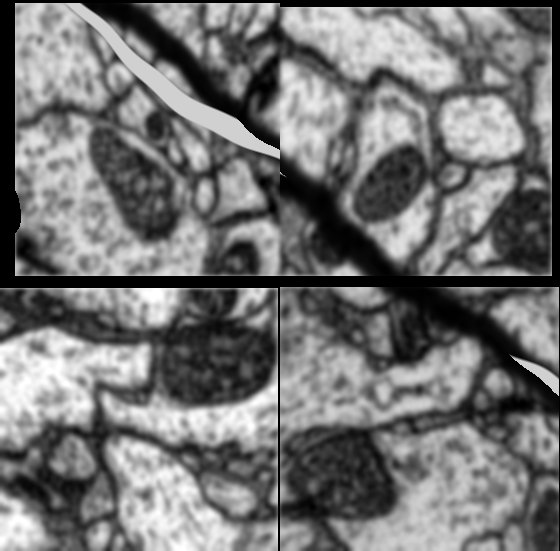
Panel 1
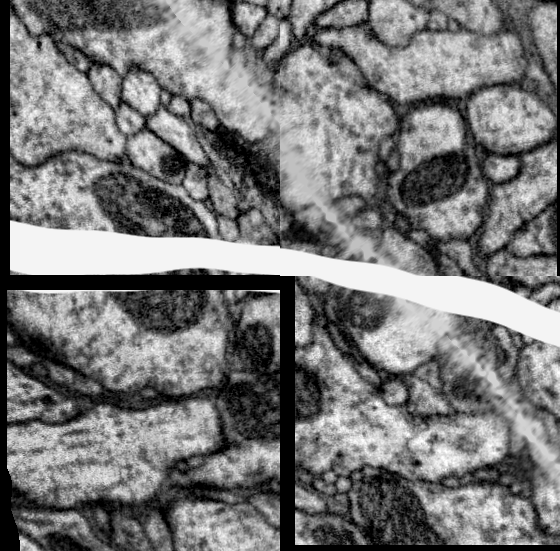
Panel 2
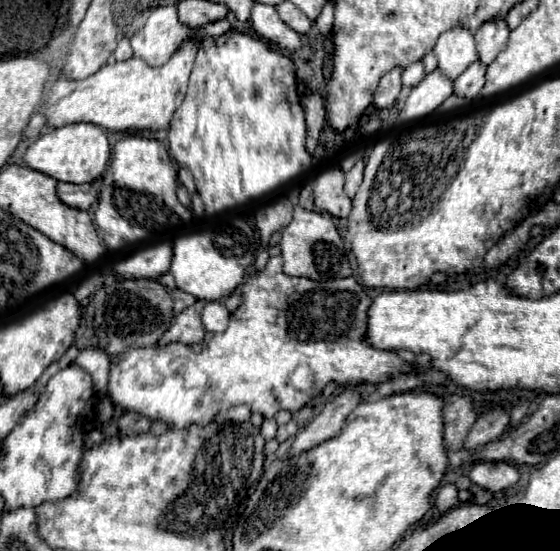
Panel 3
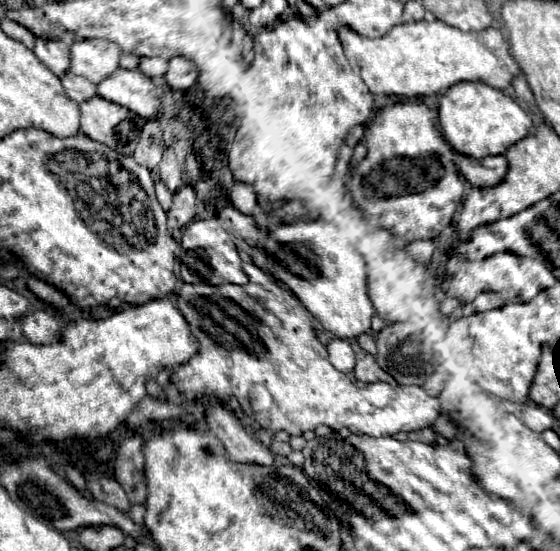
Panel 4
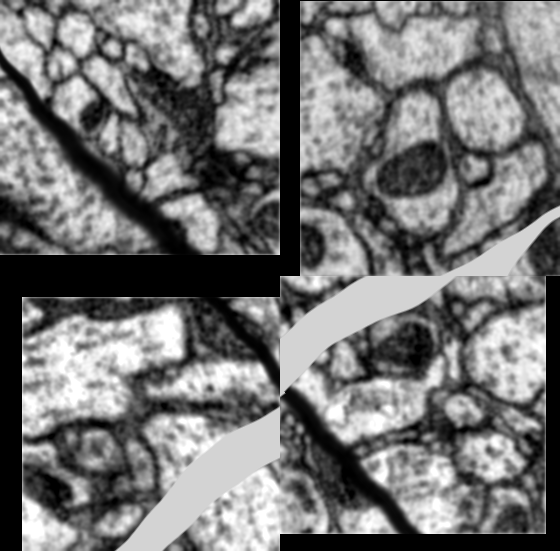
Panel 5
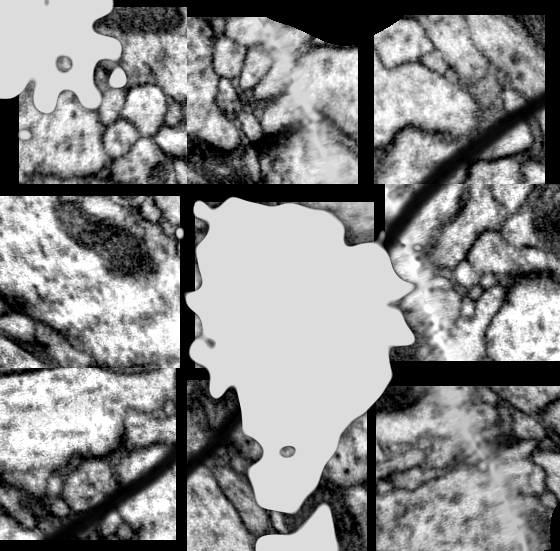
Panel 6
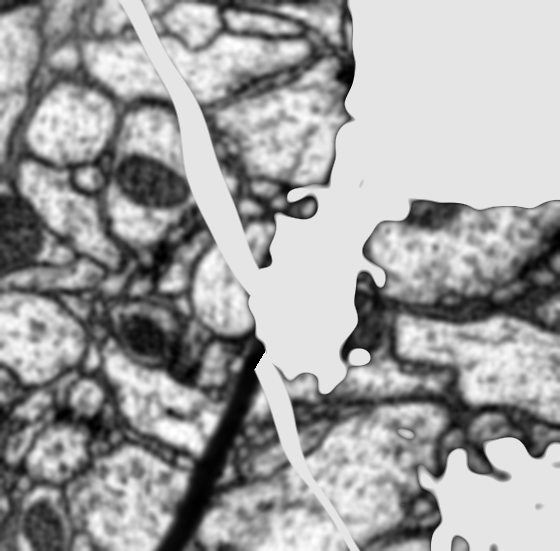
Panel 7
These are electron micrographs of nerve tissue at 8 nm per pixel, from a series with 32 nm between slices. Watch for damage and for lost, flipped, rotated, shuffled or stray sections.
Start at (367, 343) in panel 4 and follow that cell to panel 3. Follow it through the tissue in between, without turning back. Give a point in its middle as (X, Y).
(182, 300)

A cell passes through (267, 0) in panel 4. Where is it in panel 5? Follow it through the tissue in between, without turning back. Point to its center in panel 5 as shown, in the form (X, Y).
(260, 10)

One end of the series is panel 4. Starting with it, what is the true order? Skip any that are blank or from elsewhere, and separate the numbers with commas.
4, 3, 2, 5, 7, 1, 6

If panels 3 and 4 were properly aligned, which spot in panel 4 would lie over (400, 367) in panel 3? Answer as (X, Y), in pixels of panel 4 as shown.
(170, 387)

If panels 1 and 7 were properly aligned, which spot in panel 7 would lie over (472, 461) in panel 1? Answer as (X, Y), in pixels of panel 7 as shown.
(120, 482)

